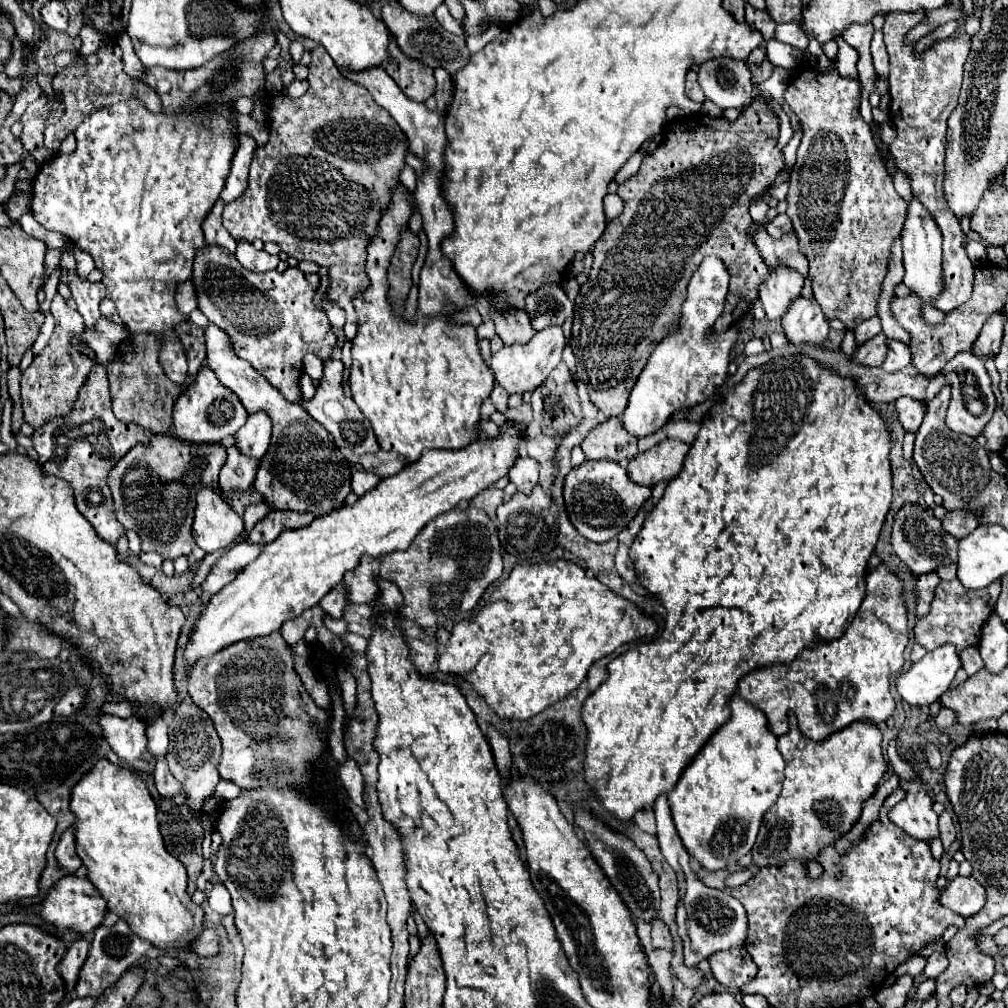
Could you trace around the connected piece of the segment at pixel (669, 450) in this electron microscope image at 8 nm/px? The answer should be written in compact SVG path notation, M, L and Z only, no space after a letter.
M663 439L649 451L639 453L629 463L627 473L637 485L645 485L645 487L653 487L661 481L671 481L681 473L687 451L689 445L685 445L683 441Z

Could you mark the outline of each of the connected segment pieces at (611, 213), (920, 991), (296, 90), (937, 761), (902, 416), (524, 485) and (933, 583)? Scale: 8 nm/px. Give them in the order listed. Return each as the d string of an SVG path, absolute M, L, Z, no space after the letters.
M607 195L605 197L605 215L607 215L607 225L609 221L613 221L623 209L623 201L619 195Z
M925 979L925 981L917 987L917 991L915 991L915 999L925 1001L933 991L935 991L935 979Z
M295 79L289 87L283 89L283 93L289 95L289 97L301 97L301 95L307 91L307 87L309 87L307 81L299 81L299 79Z
M925 745L925 755L927 755L927 761L929 761L929 767L933 771L937 771L941 767L941 755L939 755L939 749L935 745Z
M899 397L895 401L895 409L899 415L899 421L903 425L905 431L917 431L921 421L923 421L923 413L925 413L925 403L917 401L913 397Z
M517 459L509 471L509 481L525 495L539 483L539 463L535 459Z
M927 573L915 577L915 581L917 581L917 617L923 617L929 613L935 587L941 583L941 579L937 573Z

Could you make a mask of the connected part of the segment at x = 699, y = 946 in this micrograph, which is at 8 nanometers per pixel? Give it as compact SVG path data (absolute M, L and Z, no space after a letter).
M667 795L657 797L655 805L655 817L657 817L657 839L661 845L661 851L667 859L667 863L675 869L679 877L679 903L677 903L677 933L683 941L683 955L687 967L697 967L703 959L711 957L717 951L741 947L747 937L747 913L743 905L731 897L727 891L711 889L703 885L695 873L689 867L689 853L681 845L681 839L677 837L677 829L673 825L671 809Z

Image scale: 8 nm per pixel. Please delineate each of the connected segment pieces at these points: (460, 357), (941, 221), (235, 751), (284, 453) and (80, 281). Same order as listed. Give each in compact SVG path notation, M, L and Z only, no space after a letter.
M397 183L395 191L391 193L389 209L385 209L381 225L377 225L377 233L369 239L367 245L367 263L365 273L369 277L369 287L355 295L353 307L357 313L357 335L353 343L353 363L349 369L349 385L353 393L353 401L361 409L361 413L371 421L373 431L381 449L397 451L407 461L417 461L427 447L443 447L443 449L463 449L469 443L479 439L477 421L479 421L479 407L483 399L489 397L493 391L493 375L485 365L479 353L479 341L475 327L465 323L457 325L449 317L457 313L457 307L447 307L443 313L429 317L421 311L415 313L413 321L405 321L389 301L389 279L387 269L391 257L395 253L397 241L401 237L401 229L409 227L409 219L415 211L413 193L407 191L401 183Z
M923 11L917 13L889 13L885 17L885 45L889 53L889 85L891 85L891 109L889 117L897 129L897 137L891 143L891 155L901 171L911 175L913 195L933 213L937 225L943 233L943 263L941 269L945 273L945 293L933 301L937 309L949 313L963 305L973 291L973 273L975 267L969 261L963 249L963 231L959 227L959 219L953 215L945 201L943 193L943 177L945 177L945 133L947 119L951 111L957 107L963 65L971 49L969 39L937 39L923 53L915 51L913 43L907 43L909 31L925 19Z
M281 633L227 645L225 649L221 649L221 653L215 653L213 657L205 657L191 665L187 669L187 675L191 701L213 719L215 729L223 741L223 755L219 763L219 775L223 779L237 783L241 789L295 785L301 791L309 791L313 787L309 763L325 753L327 733L319 729L319 723L325 723L329 719L329 713L317 707L305 691L299 675L293 669L291 647L285 643Z
M213 323L205 327L205 345L207 365L213 369L217 379L237 393L249 413L265 411L273 421L269 451L261 459L261 467L253 483L263 499L273 509L311 511L315 517L341 507L347 493L351 493L351 469L349 461L325 433L325 427L317 425L317 421L313 421L299 403L285 401L285 397L281 397L281 393L277 393L277 389L261 373L257 373L247 361L239 359L231 349L229 335Z
M59 267L59 271L61 271L59 281L71 289L71 297L77 303L77 311L85 319L85 327L93 329L101 317L99 303L105 297L105 285L103 283L91 283L89 279L79 277L77 271L71 271L71 269Z

